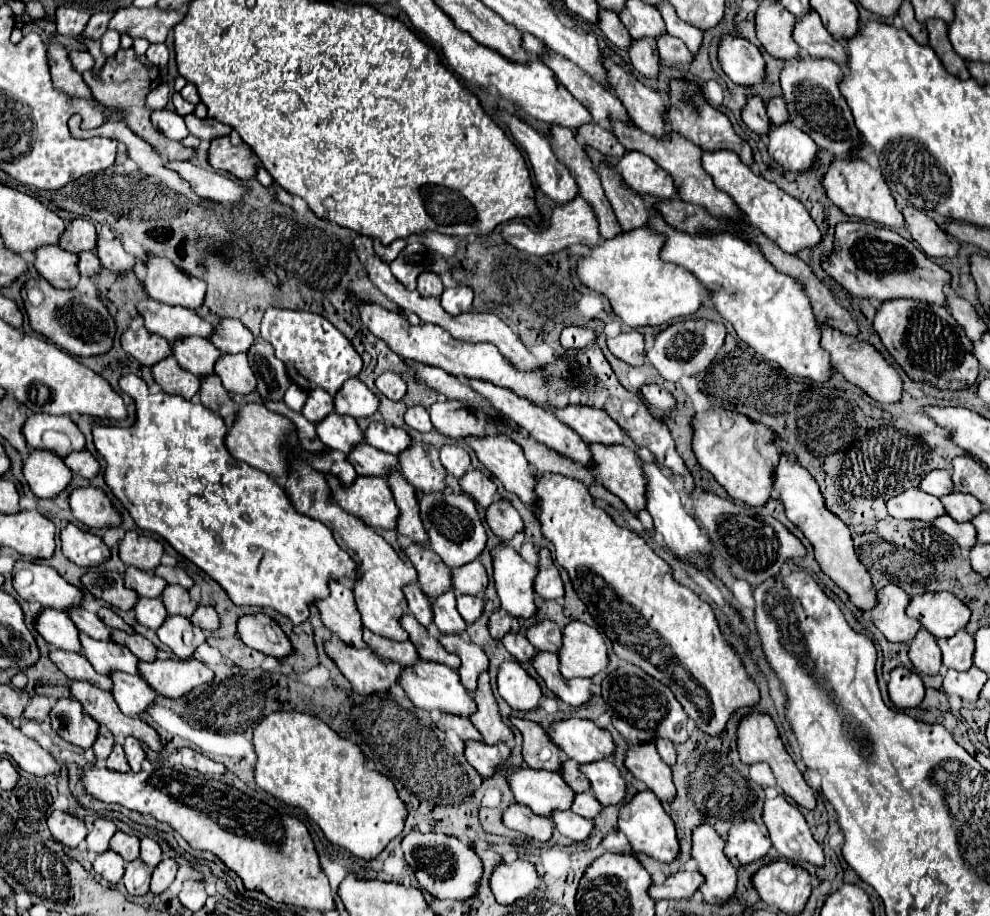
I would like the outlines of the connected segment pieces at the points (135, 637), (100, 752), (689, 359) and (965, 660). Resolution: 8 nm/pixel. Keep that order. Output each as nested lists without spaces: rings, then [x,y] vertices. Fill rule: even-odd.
[[[112,630],[112,636],[110,638],[114,642],[118,642],[118,644],[128,646],[128,650],[138,660],[148,660],[148,662],[156,660],[156,646],[150,640],[146,640],[144,636],[140,636],[140,634],[126,634],[122,630]]]
[[[100,726],[98,740],[94,742],[94,754],[96,754],[96,758],[98,758],[100,762],[104,762],[104,760],[110,756],[112,748],[114,748],[114,736],[112,736],[112,732],[108,732],[108,728]]]
[[[682,320],[682,322],[674,322],[672,326],[668,326],[664,332],[660,332],[656,336],[654,348],[648,350],[648,360],[650,364],[660,372],[662,378],[666,378],[668,382],[678,382],[682,376],[694,376],[702,370],[706,370],[710,366],[710,362],[714,360],[716,352],[722,348],[726,338],[726,328],[720,322],[712,322],[712,320]]]
[[[960,630],[952,638],[938,638],[938,646],[942,650],[942,664],[946,668],[966,670],[972,666],[974,638],[966,630]]]

